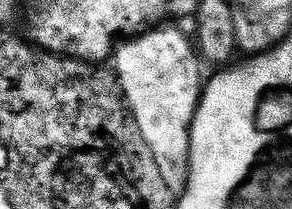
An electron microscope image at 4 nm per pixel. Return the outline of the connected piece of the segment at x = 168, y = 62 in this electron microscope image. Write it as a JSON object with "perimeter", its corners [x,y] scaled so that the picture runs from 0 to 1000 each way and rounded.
{"perimeter":[[[534,120],[497,139],[421,196],[401,201],[390,225],[390,335],[404,368],[418,368],[452,421],[432,450],[438,522],[459,560],[486,656],[500,660],[517,742],[545,799],[545,828],[565,866],[579,919],[610,923],[627,909],[644,842],[644,603],[685,498],[692,431],[692,359],[685,378],[688,287],[664,220],[661,191],[644,187],[603,129]]]}

